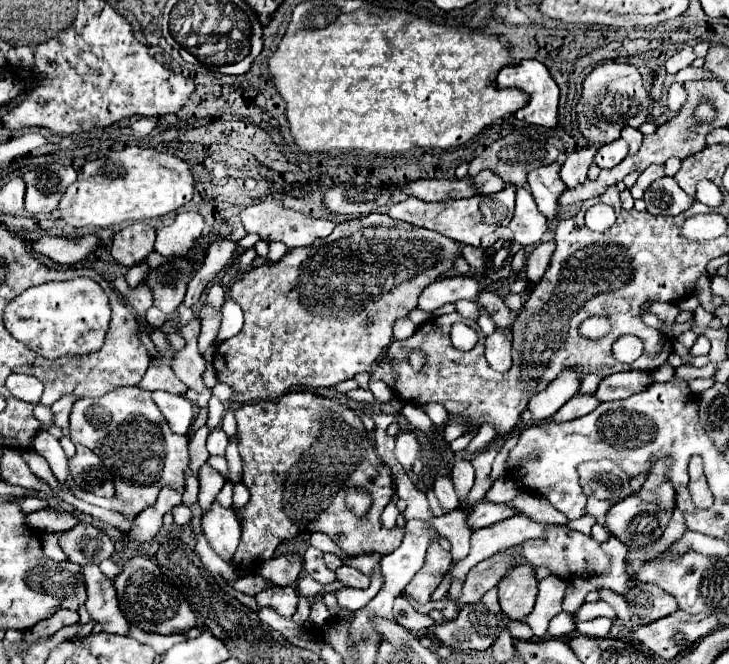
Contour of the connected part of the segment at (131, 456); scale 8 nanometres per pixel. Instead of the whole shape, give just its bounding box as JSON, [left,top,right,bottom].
[70,387,188,519]

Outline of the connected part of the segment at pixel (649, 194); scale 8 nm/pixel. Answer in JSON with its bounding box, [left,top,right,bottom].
[644,177,694,215]

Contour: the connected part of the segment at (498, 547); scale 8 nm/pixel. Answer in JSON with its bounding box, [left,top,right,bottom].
[450,515,546,579]

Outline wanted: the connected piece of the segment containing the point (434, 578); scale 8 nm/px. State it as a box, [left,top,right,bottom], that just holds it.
[406,551,452,605]

